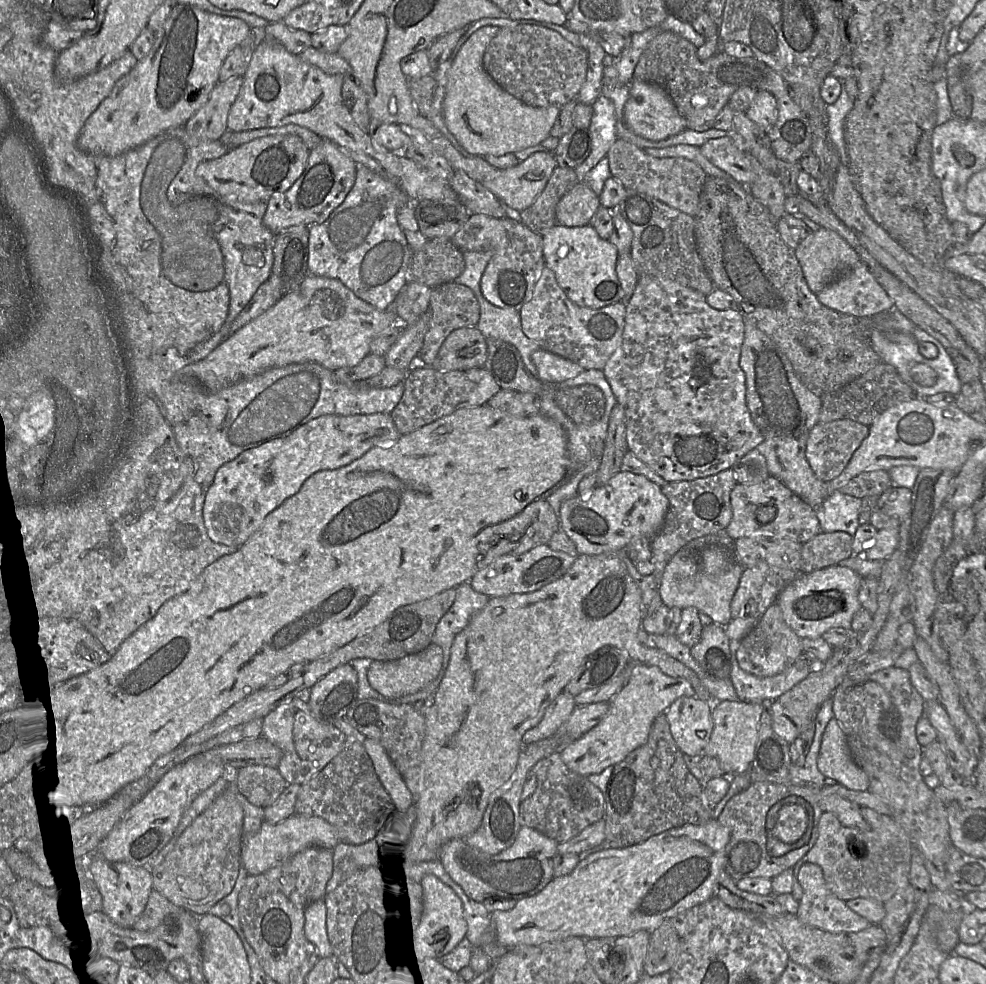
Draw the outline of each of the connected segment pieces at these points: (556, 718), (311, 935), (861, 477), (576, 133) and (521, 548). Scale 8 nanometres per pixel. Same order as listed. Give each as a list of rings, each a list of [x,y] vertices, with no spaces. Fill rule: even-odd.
[[[565,691],[558,694],[546,708],[540,722],[524,733],[523,745],[538,742],[557,733],[576,707],[574,697]]]
[[[324,899],[317,900],[305,908],[304,935],[314,945],[319,959],[334,957],[327,935],[326,903]]]
[[[886,470],[863,472],[852,478],[839,489],[844,495],[862,499],[867,496],[881,496],[892,487],[892,480]]]
[[[572,127],[563,135],[554,153],[557,165],[575,169],[591,152],[591,136],[588,129]]]
[[[547,500],[543,501],[538,514],[529,524],[517,547],[511,553],[523,554],[536,546],[548,544],[552,535],[559,529],[558,516]]]

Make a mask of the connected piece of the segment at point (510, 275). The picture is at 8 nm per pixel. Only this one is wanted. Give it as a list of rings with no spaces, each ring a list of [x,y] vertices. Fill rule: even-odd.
[[[475,214],[470,215],[451,241],[462,252],[489,251],[492,253],[480,282],[482,295],[491,304],[519,311],[530,300],[534,285],[545,266],[541,234],[515,220]]]

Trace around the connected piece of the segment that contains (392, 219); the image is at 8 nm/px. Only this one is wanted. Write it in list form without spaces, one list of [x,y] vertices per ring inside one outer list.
[[[358,165],[355,183],[345,200],[326,221],[308,228],[308,273],[337,279],[359,299],[379,311],[388,311],[389,306],[409,281],[413,252],[397,221],[398,210],[409,202],[414,201],[395,181],[386,179],[363,165]]]

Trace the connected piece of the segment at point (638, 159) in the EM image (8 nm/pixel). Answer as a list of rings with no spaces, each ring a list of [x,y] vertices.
[[[618,138],[609,149],[608,159],[611,176],[626,189],[632,189],[694,217],[698,211],[699,197],[707,178],[704,170],[686,158],[656,158],[638,146]]]

